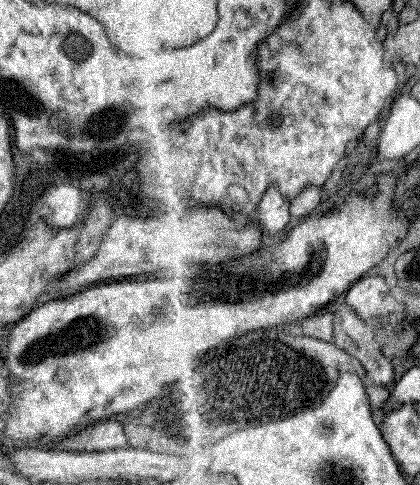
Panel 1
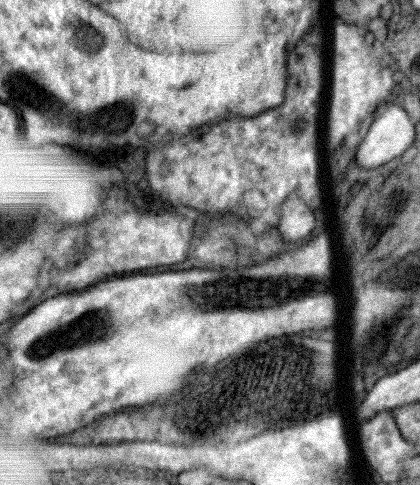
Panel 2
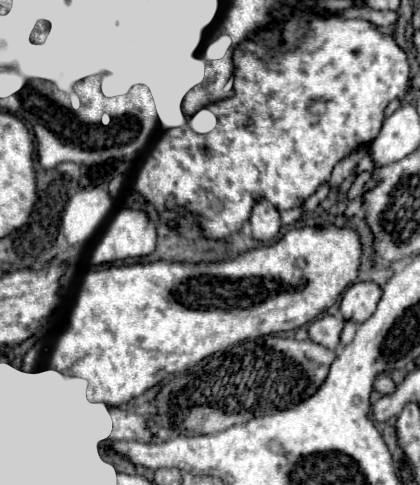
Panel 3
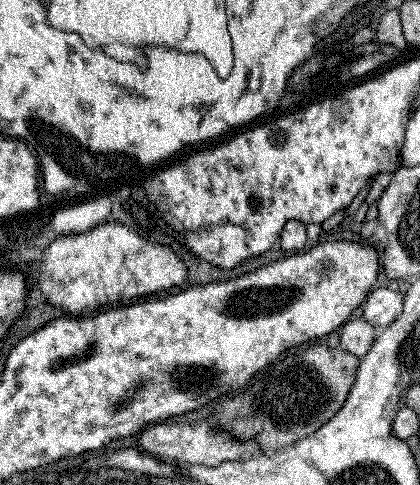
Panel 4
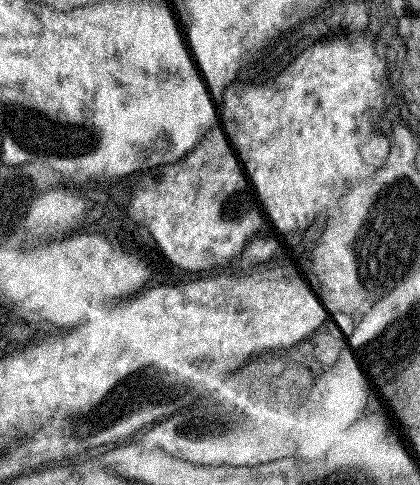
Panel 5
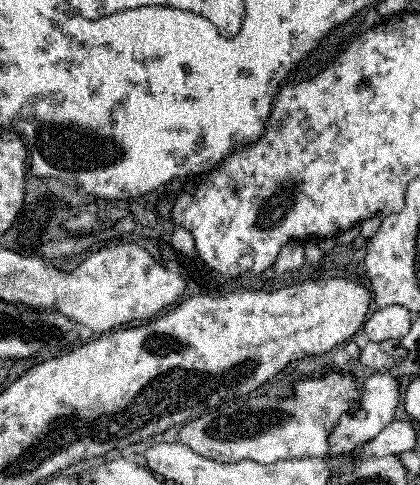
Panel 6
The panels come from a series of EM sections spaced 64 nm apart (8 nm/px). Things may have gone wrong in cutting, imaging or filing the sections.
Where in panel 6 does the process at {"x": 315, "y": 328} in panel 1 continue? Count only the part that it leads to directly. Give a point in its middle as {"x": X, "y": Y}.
{"x": 376, "y": 355}

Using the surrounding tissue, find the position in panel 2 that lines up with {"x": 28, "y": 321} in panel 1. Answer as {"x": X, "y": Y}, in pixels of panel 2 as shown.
{"x": 36, "y": 313}

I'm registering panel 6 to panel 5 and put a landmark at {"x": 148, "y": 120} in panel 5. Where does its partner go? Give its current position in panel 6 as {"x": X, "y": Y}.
{"x": 181, "y": 127}

